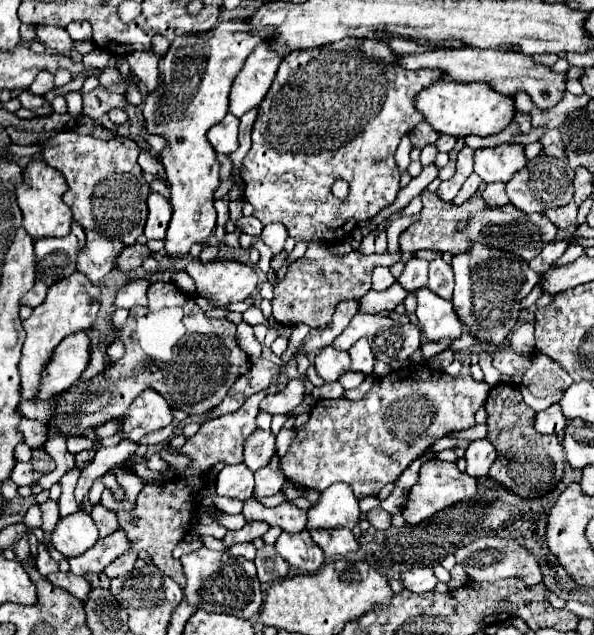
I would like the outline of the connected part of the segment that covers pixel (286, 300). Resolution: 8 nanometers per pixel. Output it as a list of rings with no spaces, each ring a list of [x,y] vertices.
[[[309,244],[303,258],[291,262],[285,276],[277,279],[272,299],[272,315],[277,323],[287,326],[309,324],[310,328],[321,328],[329,324],[337,304],[341,300],[357,300],[371,288],[371,274],[375,266],[391,266],[401,258],[401,254],[371,254],[349,252],[345,256],[335,256],[325,244]]]

